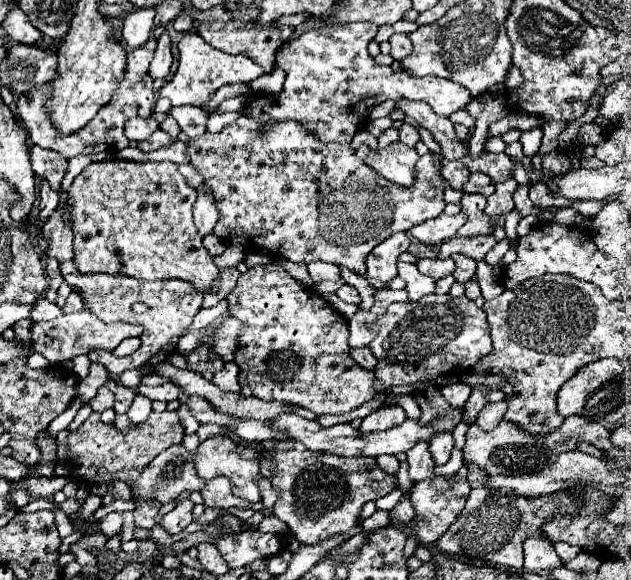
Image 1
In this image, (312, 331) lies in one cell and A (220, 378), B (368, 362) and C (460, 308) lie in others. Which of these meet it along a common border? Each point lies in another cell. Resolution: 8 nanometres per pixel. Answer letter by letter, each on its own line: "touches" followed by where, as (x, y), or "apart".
A: touches (237, 365)
B: touches (358, 363)
C: touches (375, 382)

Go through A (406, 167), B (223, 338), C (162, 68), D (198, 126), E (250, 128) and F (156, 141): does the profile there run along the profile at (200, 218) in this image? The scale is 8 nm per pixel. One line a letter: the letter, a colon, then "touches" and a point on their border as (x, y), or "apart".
A: apart
B: apart
C: apart
D: apart
E: touches (215, 203)
F: apart

